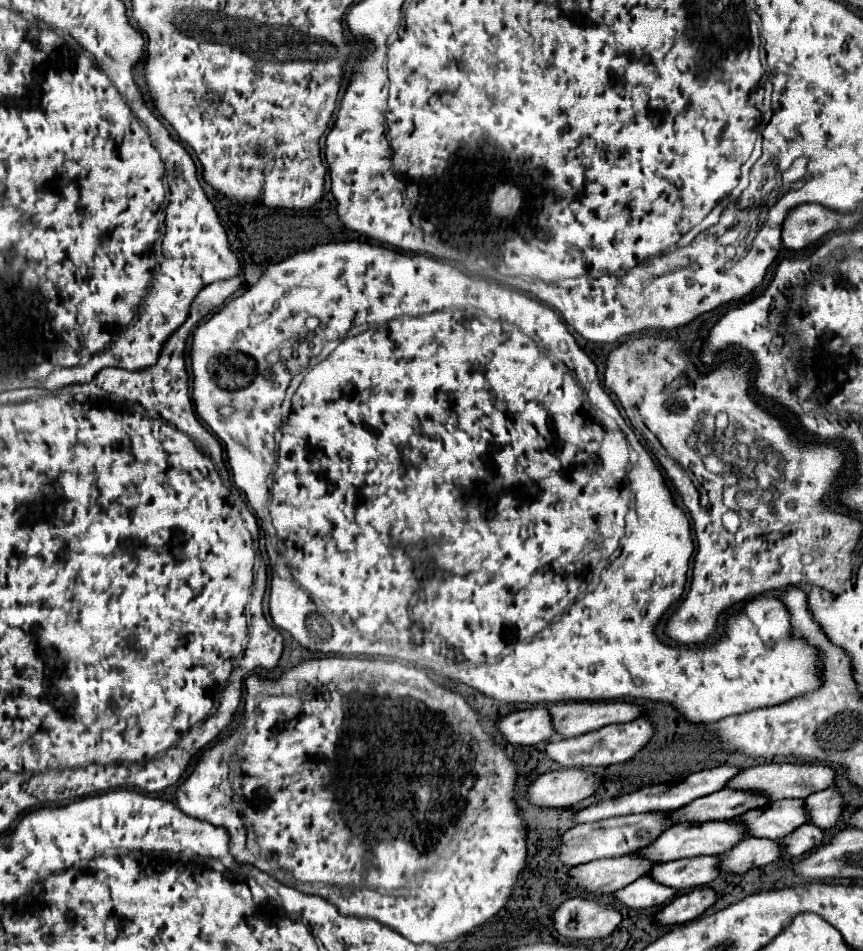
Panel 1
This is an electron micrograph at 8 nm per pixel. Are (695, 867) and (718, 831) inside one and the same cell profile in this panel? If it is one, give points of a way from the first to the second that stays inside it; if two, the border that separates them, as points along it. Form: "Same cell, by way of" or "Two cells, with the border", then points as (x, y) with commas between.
Two cells, with the border (655, 866), (658, 865), (658, 863), (672, 862), (673, 860), (682, 860), (685, 858), (694, 858), (699, 856), (720, 856)

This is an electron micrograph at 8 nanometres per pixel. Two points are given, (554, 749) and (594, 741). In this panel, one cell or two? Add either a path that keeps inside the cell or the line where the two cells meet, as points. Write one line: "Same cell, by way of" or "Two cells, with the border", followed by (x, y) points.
Same cell, by way of (574, 746)

